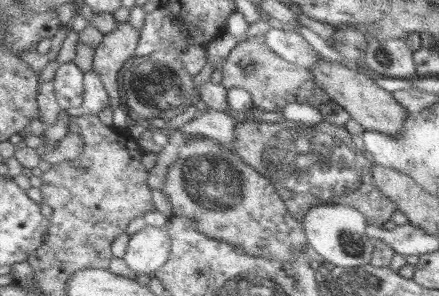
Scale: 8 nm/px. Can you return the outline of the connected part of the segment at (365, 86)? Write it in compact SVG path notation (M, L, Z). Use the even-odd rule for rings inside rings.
M320 57L318 66L310 68L320 85L364 130L382 132L386 136L400 136L404 128L404 120L409 114L400 107L398 101L388 91L384 91L362 72L356 72L344 63L336 64Z

